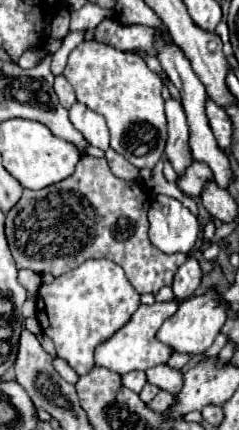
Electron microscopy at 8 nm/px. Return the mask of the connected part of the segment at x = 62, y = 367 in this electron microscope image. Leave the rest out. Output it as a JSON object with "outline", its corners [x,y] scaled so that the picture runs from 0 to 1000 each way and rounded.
{"outline":[[[222,833],[222,856],[238,860],[238,870],[255,870],[255,879],[272,879],[280,888],[297,888],[297,893],[314,893],[322,884],[331,884],[331,874],[322,874],[322,865],[280,847],[280,837],[264,837],[264,833]]]}

